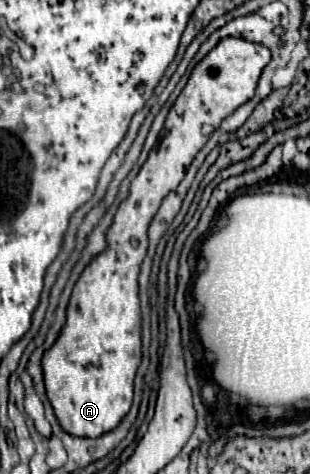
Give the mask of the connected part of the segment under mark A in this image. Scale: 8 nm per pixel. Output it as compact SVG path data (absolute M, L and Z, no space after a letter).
M224 37L218 41L218 45L194 67L190 73L190 79L182 93L178 95L176 103L172 105L164 131L168 131L160 143L150 151L146 163L142 165L138 177L130 183L130 195L120 203L112 225L106 231L106 249L98 253L82 271L76 289L72 291L68 309L66 309L66 323L62 327L62 333L58 335L56 343L44 353L42 357L42 371L44 371L44 383L46 383L46 395L52 397L52 409L58 417L58 423L62 429L76 437L98 437L110 429L114 429L120 419L130 411L132 405L132 383L136 367L140 365L142 353L140 353L140 299L138 299L138 273L140 263L148 249L148 225L152 217L156 215L162 199L178 187L178 183L184 179L186 169L190 167L196 153L204 147L208 141L208 135L202 133L202 125L212 125L212 129L218 129L222 119L226 119L234 109L244 105L248 99L252 99L258 77L262 69L270 61L270 51L260 45L252 43L242 37Z

